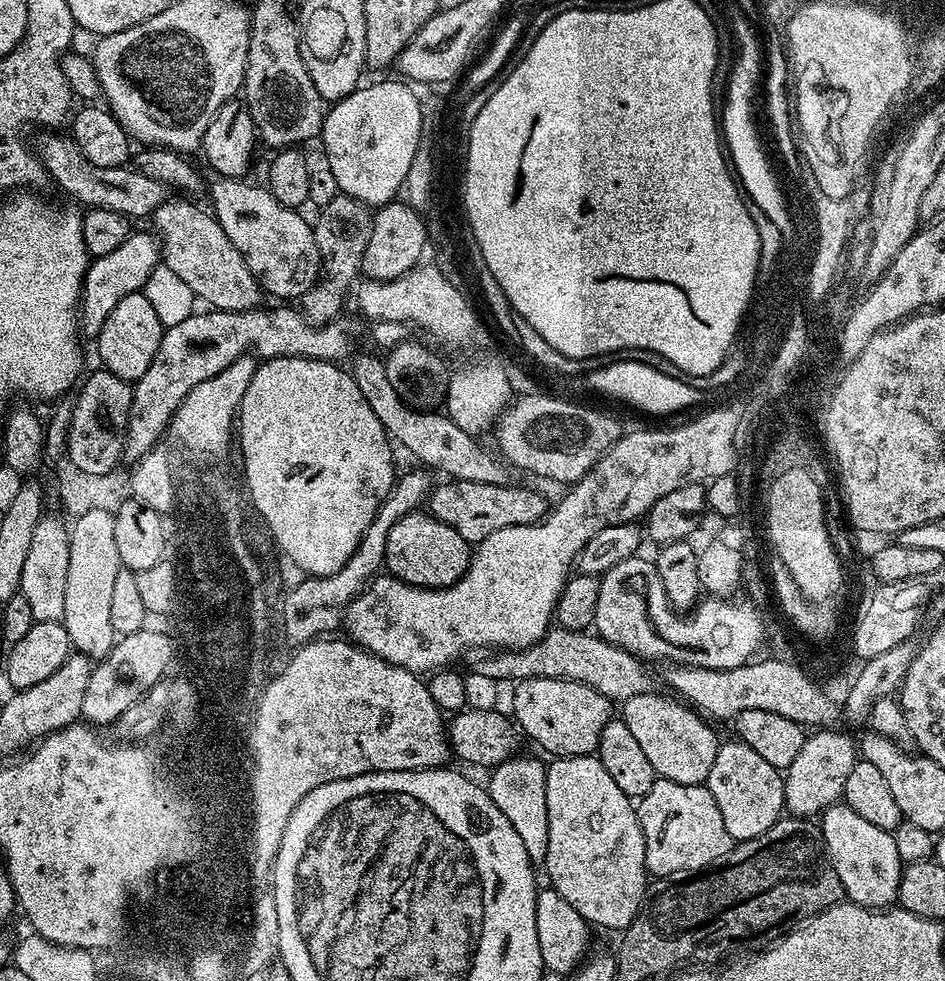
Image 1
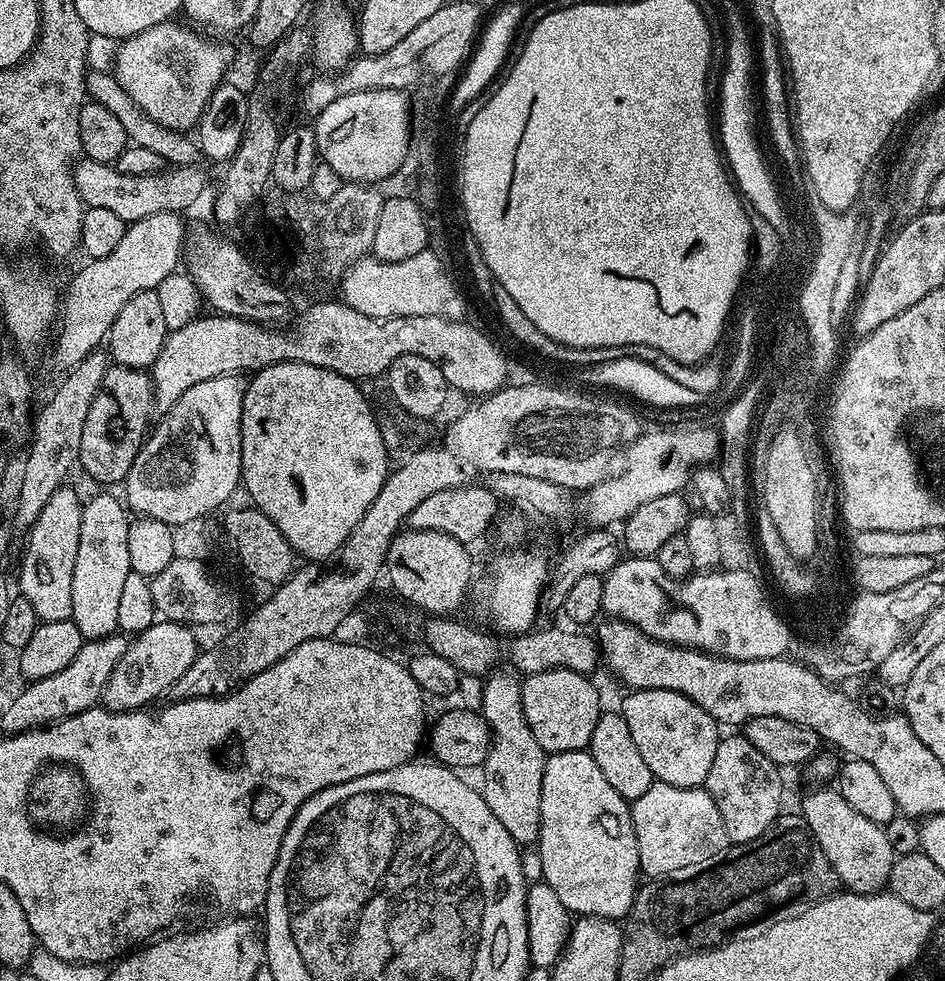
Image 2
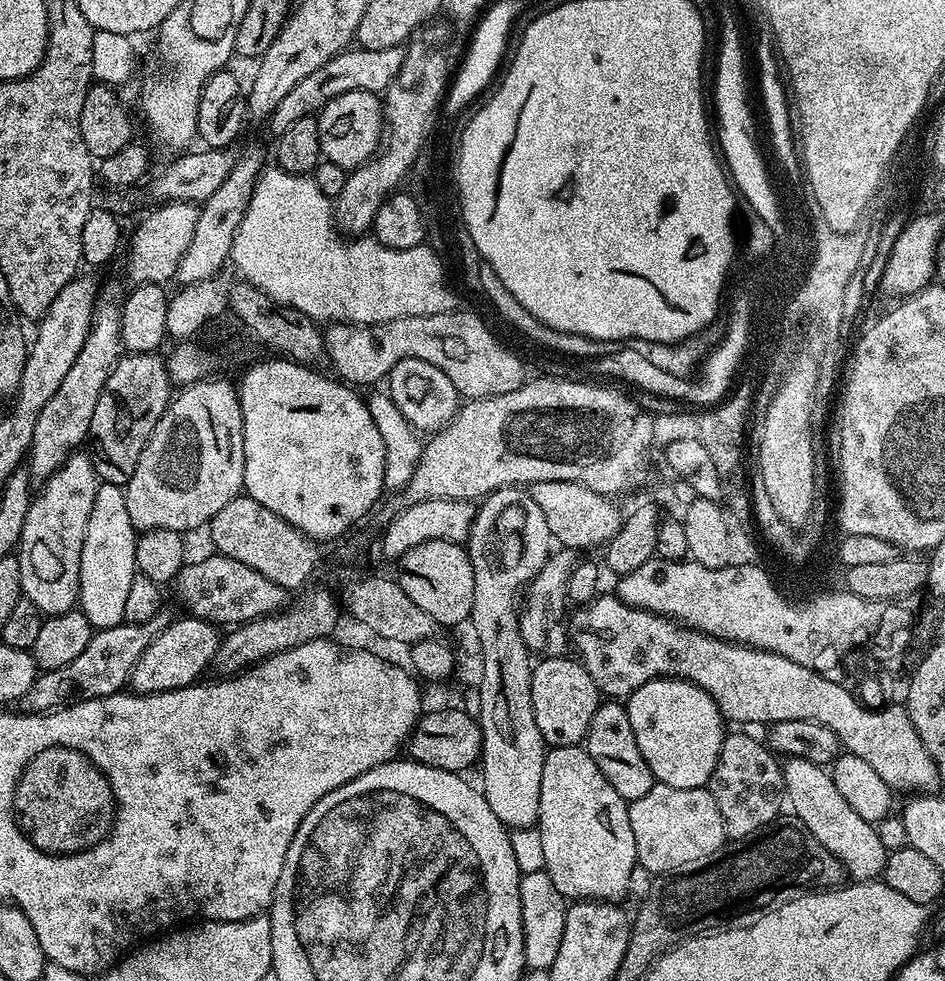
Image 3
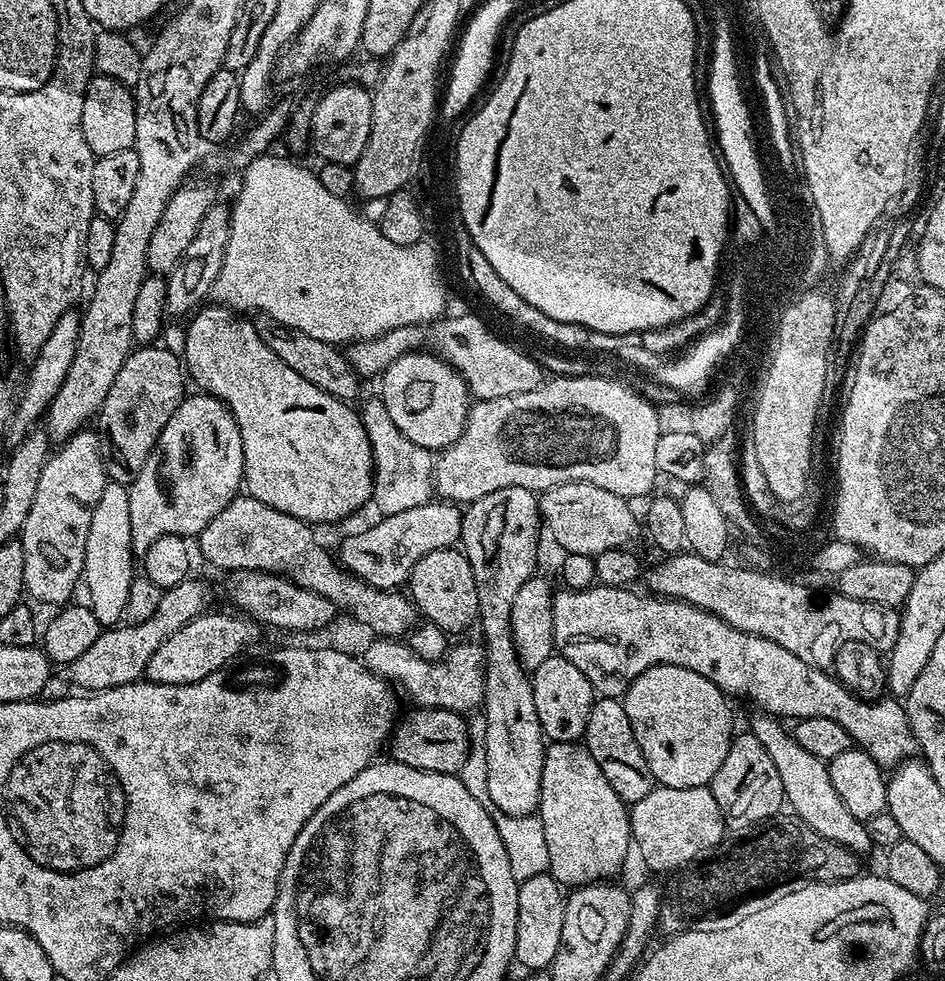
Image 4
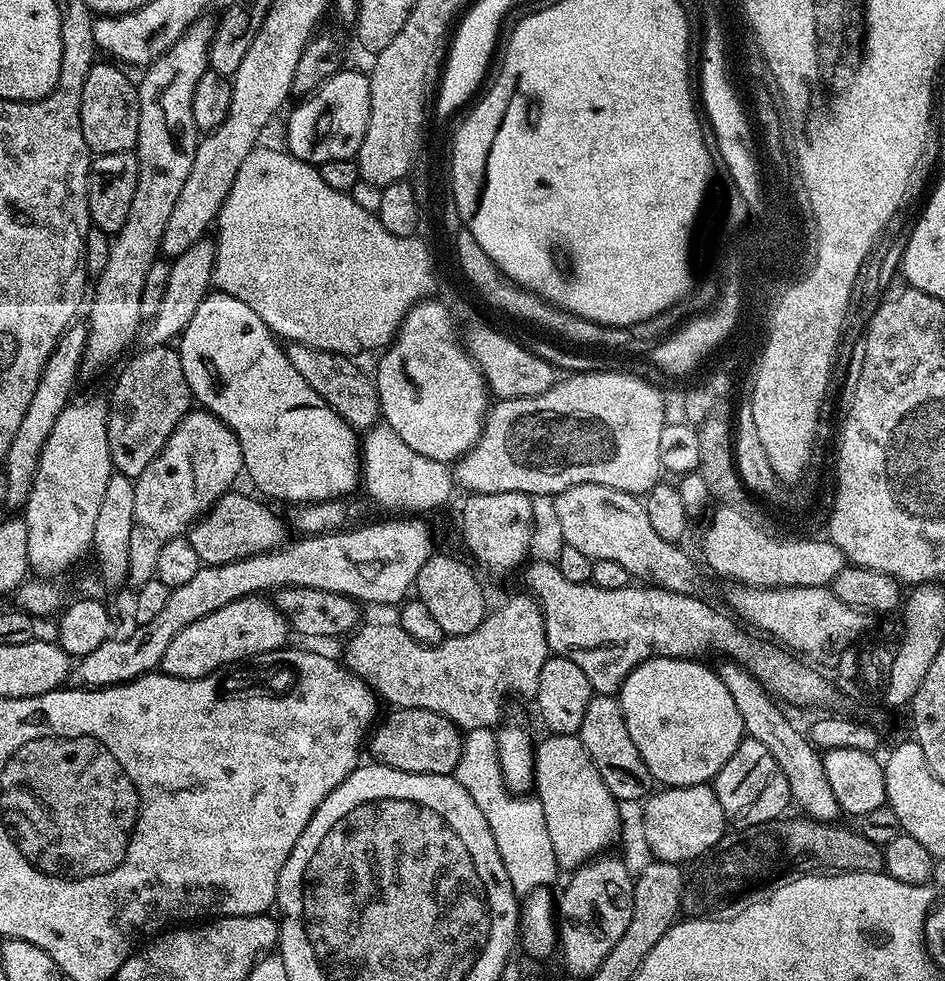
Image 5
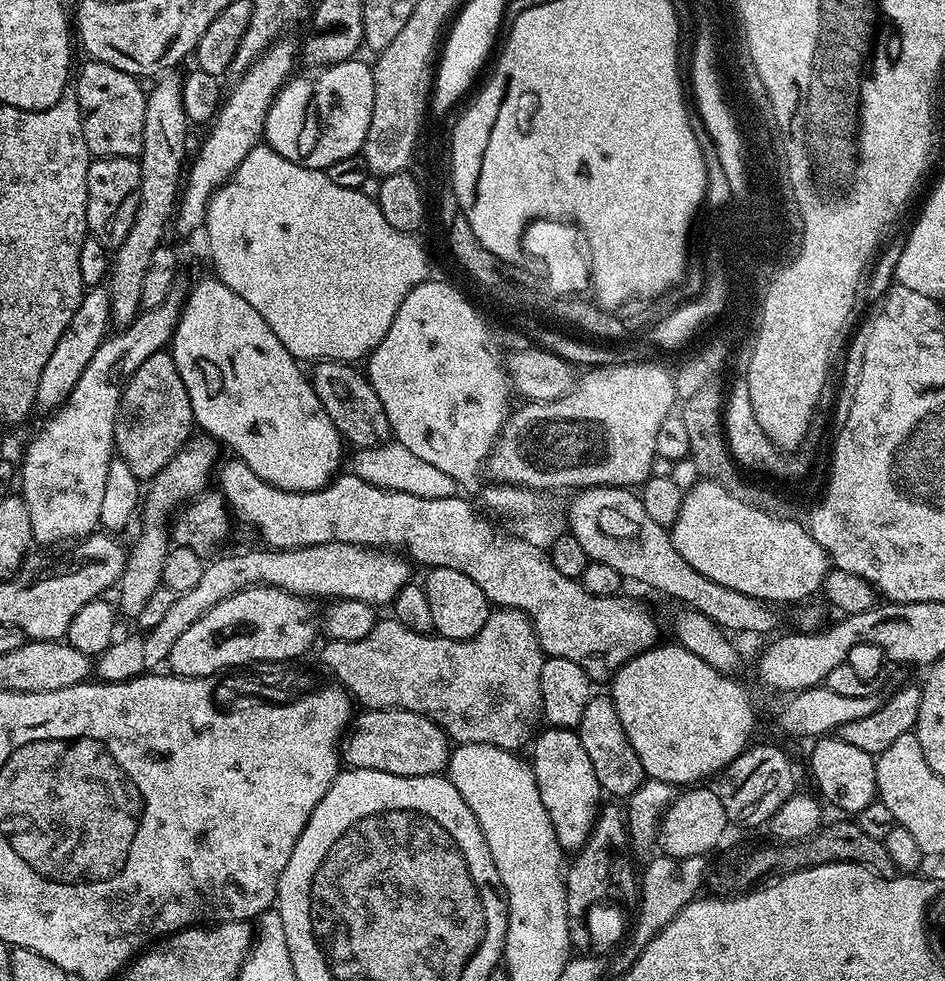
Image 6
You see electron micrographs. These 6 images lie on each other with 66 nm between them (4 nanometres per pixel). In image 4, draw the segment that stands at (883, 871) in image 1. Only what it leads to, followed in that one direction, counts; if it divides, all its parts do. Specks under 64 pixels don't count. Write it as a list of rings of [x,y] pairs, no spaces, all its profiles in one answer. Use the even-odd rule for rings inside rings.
[[[767,714],[756,715],[758,716],[754,717],[750,724],[750,731],[754,738],[758,738],[758,742],[762,742],[762,746],[766,746],[766,754],[770,754],[770,759],[774,761],[774,767],[778,769],[778,778],[782,778],[785,801],[790,808],[792,804],[791,811],[794,815],[806,822],[810,830],[822,834],[822,838],[846,846],[851,852],[865,854],[864,852],[873,851],[874,845],[868,833],[867,823],[854,818],[854,814],[846,810],[842,798],[838,798],[834,786],[830,783],[827,763],[814,758],[810,750],[798,746],[791,731],[787,727],[784,729],[785,725],[777,717]]]

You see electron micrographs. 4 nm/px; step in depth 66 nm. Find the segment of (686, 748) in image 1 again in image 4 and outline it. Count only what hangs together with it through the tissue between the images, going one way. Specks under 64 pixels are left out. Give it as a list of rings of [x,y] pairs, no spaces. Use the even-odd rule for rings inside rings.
[[[659,664],[634,678],[622,703],[657,785],[665,788],[711,785],[734,735],[730,700],[721,688],[714,686],[710,678],[686,670],[686,666]]]

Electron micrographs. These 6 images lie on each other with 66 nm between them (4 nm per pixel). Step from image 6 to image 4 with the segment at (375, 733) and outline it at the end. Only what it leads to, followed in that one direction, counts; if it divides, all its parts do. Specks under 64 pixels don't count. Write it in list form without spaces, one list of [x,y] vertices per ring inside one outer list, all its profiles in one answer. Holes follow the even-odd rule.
[[[445,708],[411,709],[408,717],[401,719],[392,729],[390,737],[391,759],[427,772],[441,772],[447,776],[459,773],[462,762],[466,762],[472,748],[472,738],[468,735],[468,721],[459,712]],[[404,720],[404,721],[403,721]]]

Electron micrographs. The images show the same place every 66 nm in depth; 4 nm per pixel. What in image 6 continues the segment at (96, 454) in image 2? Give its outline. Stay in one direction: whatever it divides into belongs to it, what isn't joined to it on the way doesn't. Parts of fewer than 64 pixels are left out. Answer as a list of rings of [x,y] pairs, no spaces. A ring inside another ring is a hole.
[[[171,351],[154,353],[130,378],[116,415],[115,455],[134,470],[142,482],[151,481],[176,457],[176,453],[188,443],[194,432],[190,394],[186,394],[186,382],[174,366]]]

